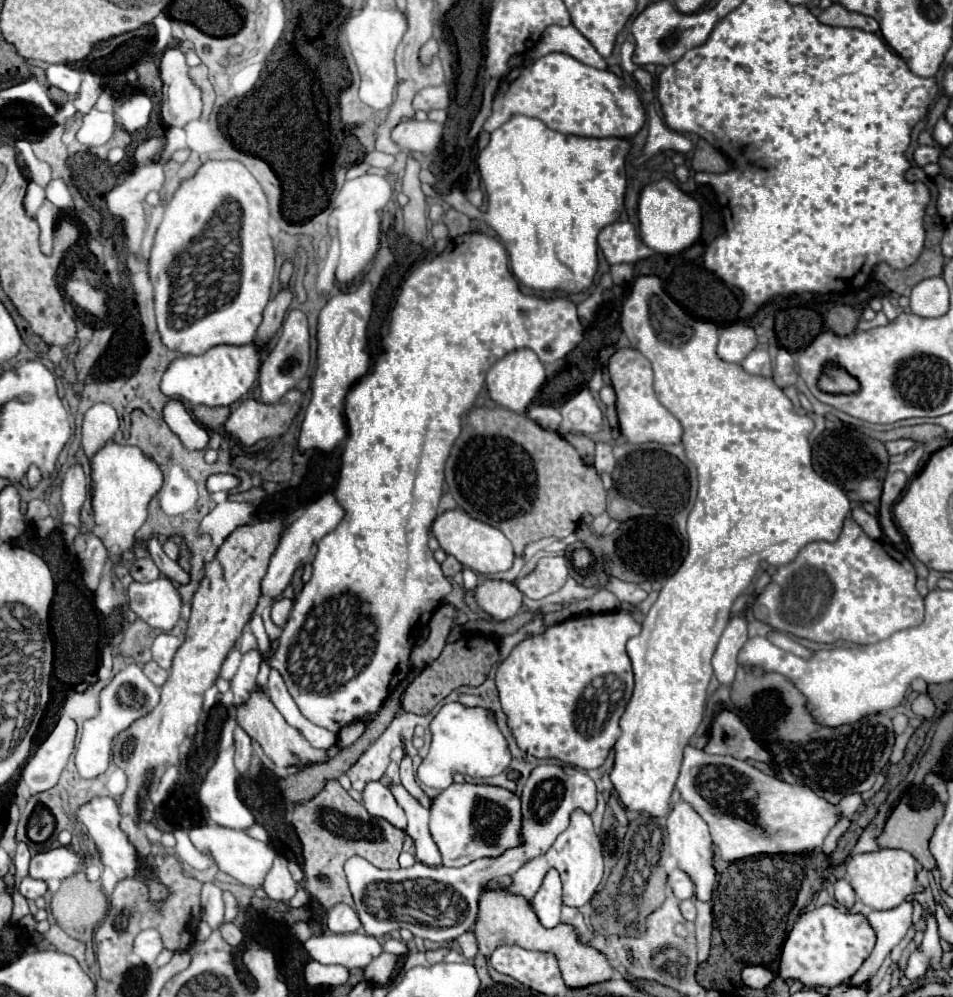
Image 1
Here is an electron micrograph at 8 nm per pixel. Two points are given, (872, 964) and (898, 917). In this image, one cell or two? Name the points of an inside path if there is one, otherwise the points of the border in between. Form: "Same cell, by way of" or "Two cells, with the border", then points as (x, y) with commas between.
Same cell, by way of (887, 940)

